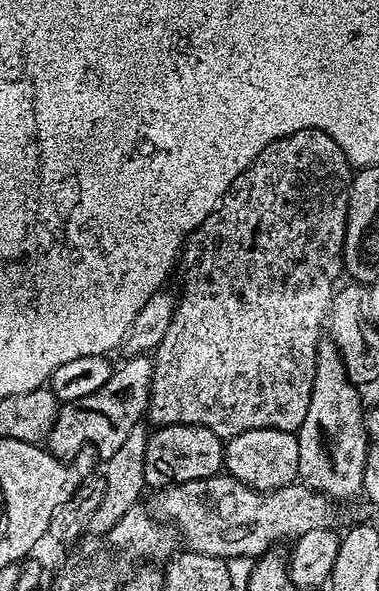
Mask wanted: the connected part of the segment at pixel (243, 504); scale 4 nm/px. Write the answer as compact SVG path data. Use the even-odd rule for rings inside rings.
M220 473L214 477L208 477L207 480L174 482L164 487L165 489L157 492L149 503L150 512L164 522L175 523L185 543L184 548L188 552L211 555L224 561L231 560L231 557L255 559L276 546L273 544L278 540L281 541L287 537L295 539L306 534L307 531L334 526L330 515L325 513L319 501L320 493L300 483L292 483L270 491L260 491L227 473Z

